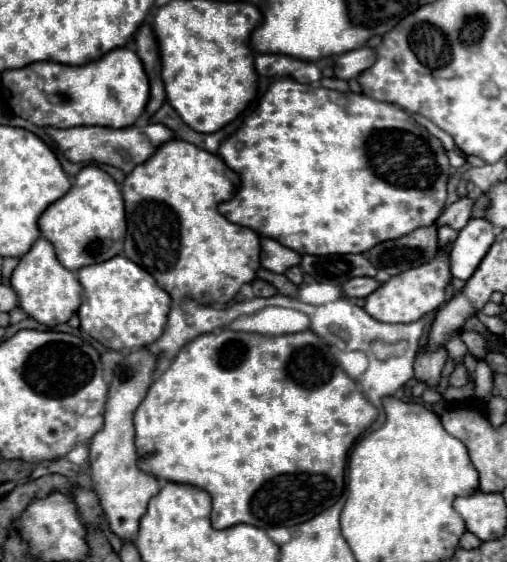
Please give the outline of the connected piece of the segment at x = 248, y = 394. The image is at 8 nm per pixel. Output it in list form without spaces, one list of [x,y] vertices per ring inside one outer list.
[[[222,329],[220,333],[204,333],[176,355],[172,365],[150,385],[144,401],[138,405],[134,413],[134,443],[136,443],[136,453],[138,453],[138,467],[144,473],[154,475],[160,481],[172,481],[172,483],[182,483],[182,485],[192,485],[198,489],[204,489],[212,497],[212,527],[214,529],[226,529],[236,523],[248,523],[254,527],[270,529],[270,527],[292,527],[298,523],[304,523],[318,515],[320,511],[332,507],[342,491],[344,491],[344,465],[346,465],[346,455],[352,443],[362,435],[378,417],[376,407],[358,391],[356,381],[350,379],[340,365],[334,361],[328,343],[324,343],[316,333],[312,331],[302,331],[302,333],[292,333],[292,335],[278,335],[278,337],[268,337],[268,335],[258,335],[258,333],[244,333],[244,331],[232,331],[232,329]]]

